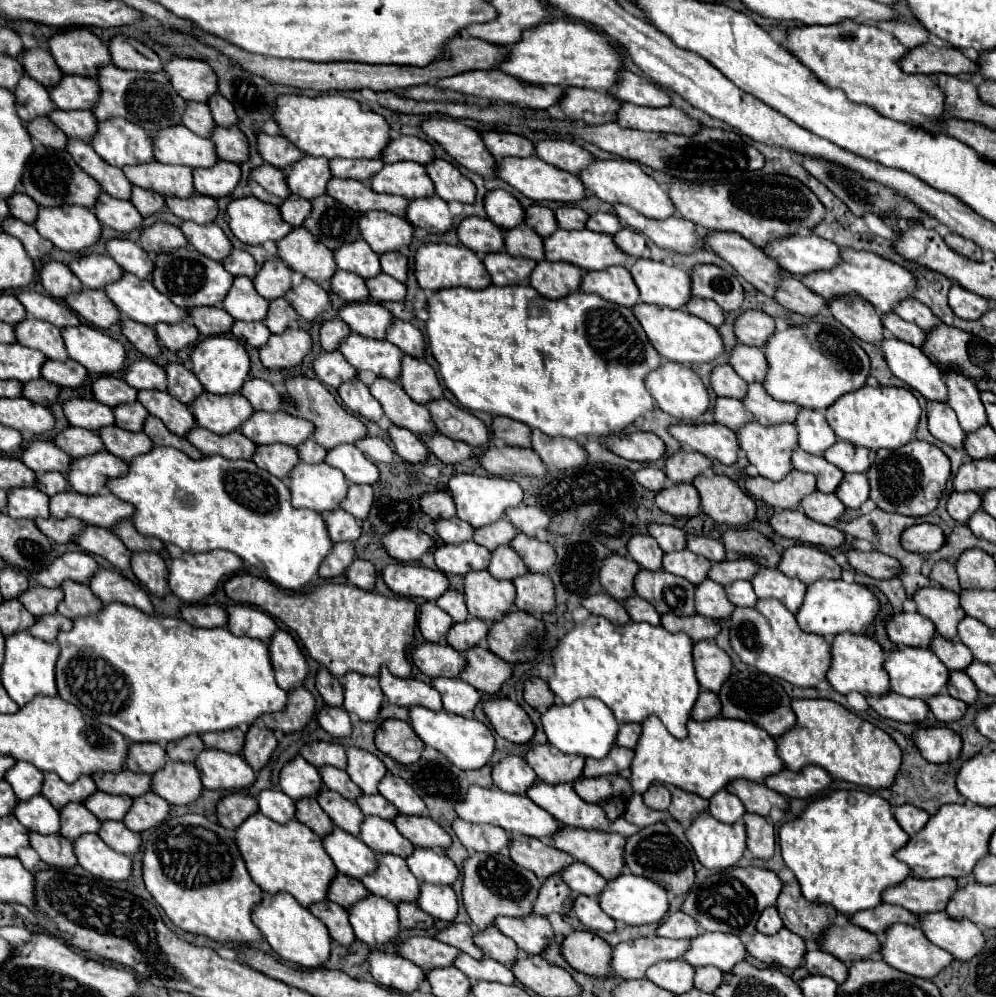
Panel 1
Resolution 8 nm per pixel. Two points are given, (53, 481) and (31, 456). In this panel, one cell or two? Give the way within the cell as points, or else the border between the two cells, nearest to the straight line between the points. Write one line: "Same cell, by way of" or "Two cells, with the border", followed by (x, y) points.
Two cells, with the border (38, 476), (47, 474), (48, 472), (60, 472), (60, 474), (67, 475)

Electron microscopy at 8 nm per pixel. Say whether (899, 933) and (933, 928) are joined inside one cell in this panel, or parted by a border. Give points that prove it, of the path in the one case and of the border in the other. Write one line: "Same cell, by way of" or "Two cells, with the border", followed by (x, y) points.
Two cells, with the border (919, 925), (930, 942), (949, 952), (955, 959)

